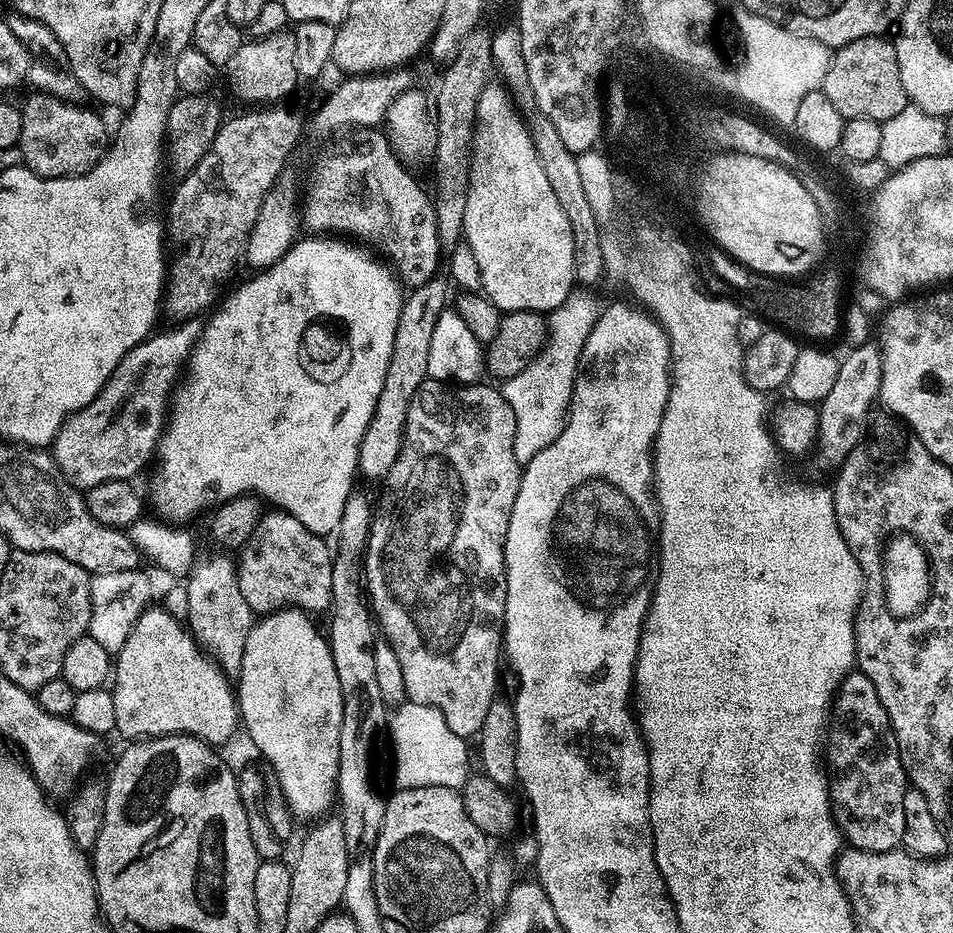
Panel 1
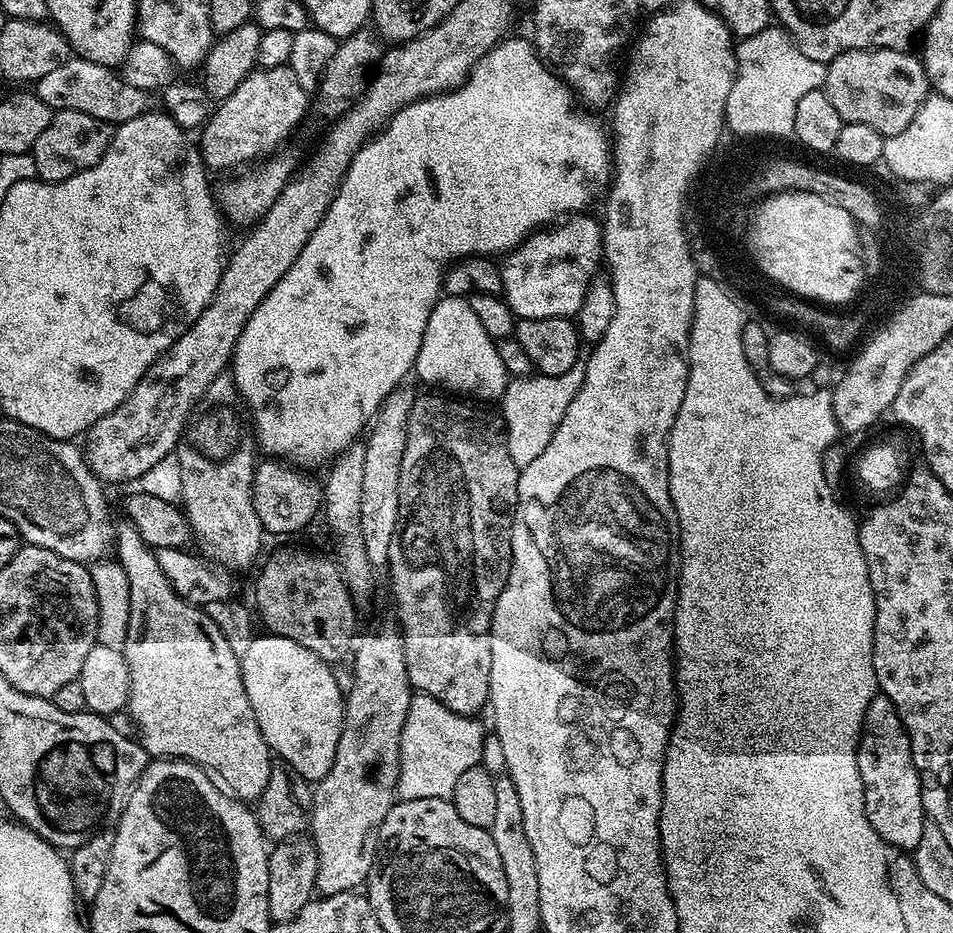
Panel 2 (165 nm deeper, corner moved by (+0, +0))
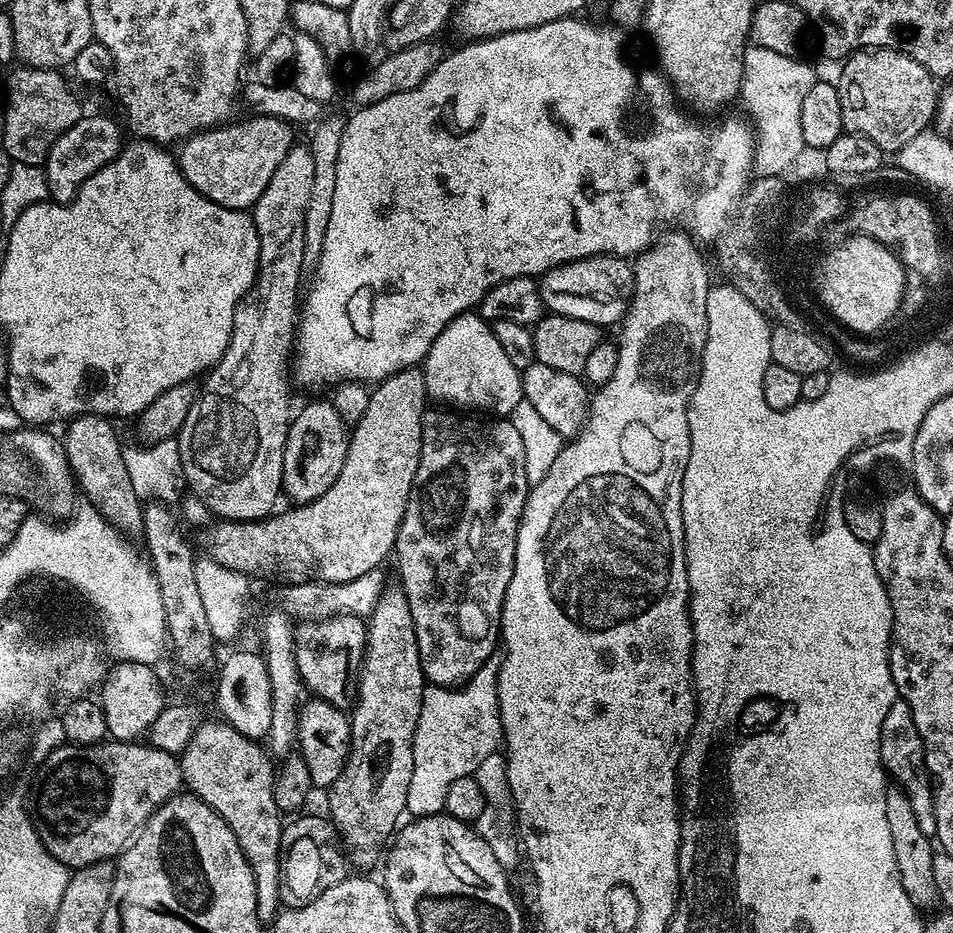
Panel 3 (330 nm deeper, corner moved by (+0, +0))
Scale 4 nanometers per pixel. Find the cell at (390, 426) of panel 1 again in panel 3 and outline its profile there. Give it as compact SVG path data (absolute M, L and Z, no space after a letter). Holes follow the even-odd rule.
M399 586L385 587L383 594L380 595L374 606L374 610L366 617L366 627L368 633L364 647L364 660L360 664L360 679L356 686L356 698L350 709L352 749L348 752L348 761L342 774L326 792L329 812L327 815L336 825L336 831L349 861L355 867L357 864L360 867L357 869L360 870L368 870L368 867L376 859L378 859L377 861L381 859L382 849L389 843L394 829L401 823L400 815L402 817L405 815L406 790L410 790L410 778L414 774L412 743L426 687L424 671L420 665L420 651L414 630L414 618L410 614L410 602L406 598L403 588Z

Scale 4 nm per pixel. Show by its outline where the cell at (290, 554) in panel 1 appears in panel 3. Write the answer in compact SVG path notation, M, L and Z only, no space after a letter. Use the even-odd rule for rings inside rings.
M331 616L325 620L305 619L294 629L294 654L303 687L315 699L324 700L341 710L351 709L360 679L360 664L364 660L368 633L365 621L359 616Z

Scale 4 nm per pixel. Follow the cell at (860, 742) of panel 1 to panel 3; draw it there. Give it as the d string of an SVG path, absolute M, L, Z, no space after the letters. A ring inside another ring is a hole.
M898 698L894 706L890 706L890 711L886 714L886 722L882 722L880 757L884 763L885 773L903 788L904 793L910 798L922 834L930 838L935 837L936 798L933 785L930 783L928 768L924 764L924 740L918 734L918 726L914 726L914 714L910 714L910 706L905 700Z

